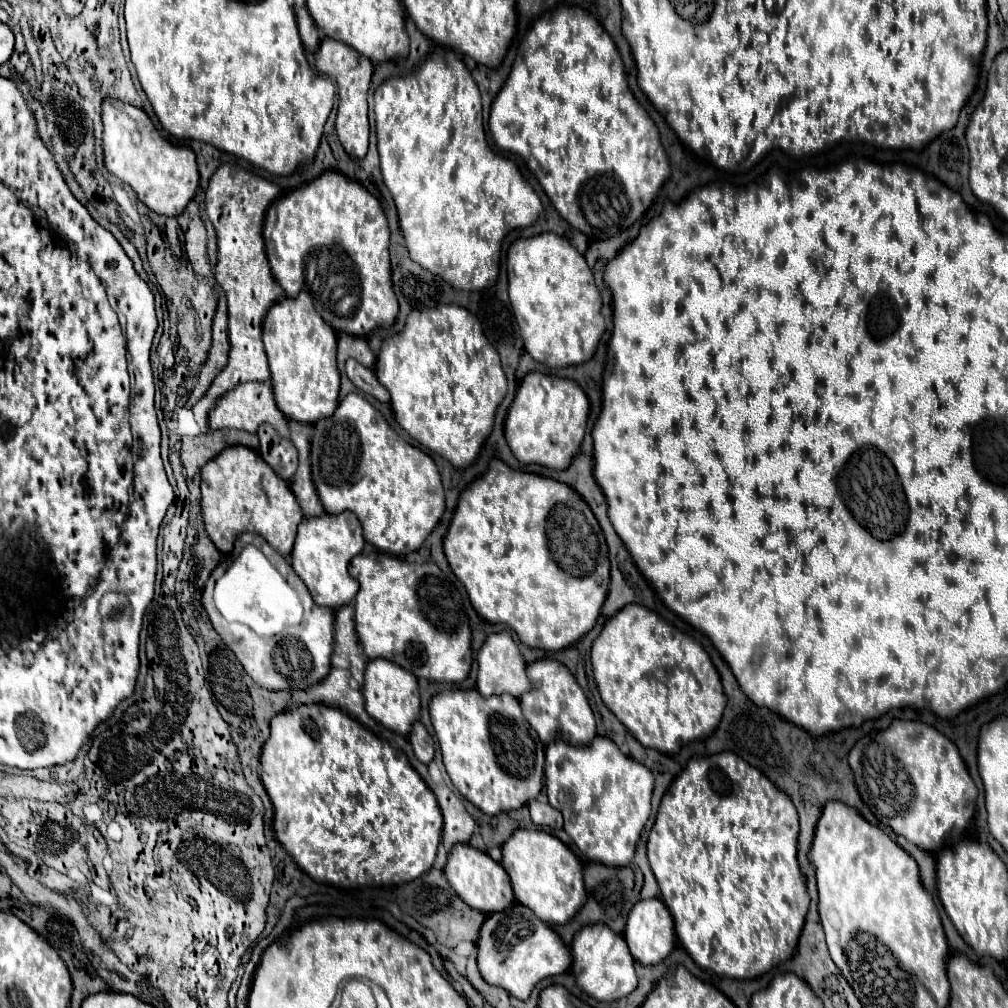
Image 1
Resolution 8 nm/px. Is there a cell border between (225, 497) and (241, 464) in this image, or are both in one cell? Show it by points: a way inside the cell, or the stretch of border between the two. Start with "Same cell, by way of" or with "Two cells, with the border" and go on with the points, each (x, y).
Same cell, by way of (230, 490)

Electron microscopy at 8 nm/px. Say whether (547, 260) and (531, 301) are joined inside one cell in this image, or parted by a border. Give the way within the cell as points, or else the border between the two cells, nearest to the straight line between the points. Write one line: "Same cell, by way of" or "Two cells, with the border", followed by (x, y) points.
Same cell, by way of (539, 279)

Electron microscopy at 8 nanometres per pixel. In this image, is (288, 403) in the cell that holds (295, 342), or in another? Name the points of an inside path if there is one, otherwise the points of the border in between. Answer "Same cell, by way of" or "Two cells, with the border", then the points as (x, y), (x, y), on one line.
Same cell, by way of (302, 372)

